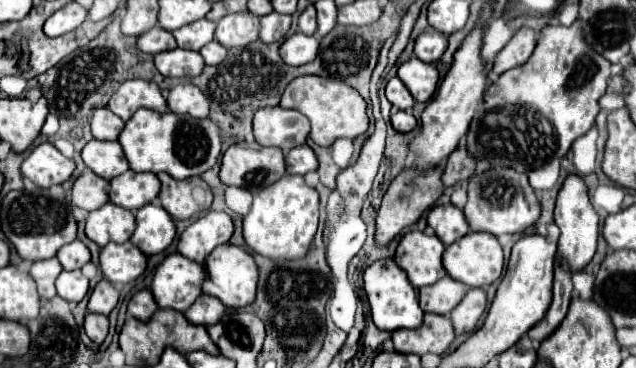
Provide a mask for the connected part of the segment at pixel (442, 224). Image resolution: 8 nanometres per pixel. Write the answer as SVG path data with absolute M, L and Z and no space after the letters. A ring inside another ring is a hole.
M452 204L434 206L428 214L428 226L434 230L434 234L442 240L444 246L456 242L464 234L468 234L468 224L464 220L464 214L460 208Z

